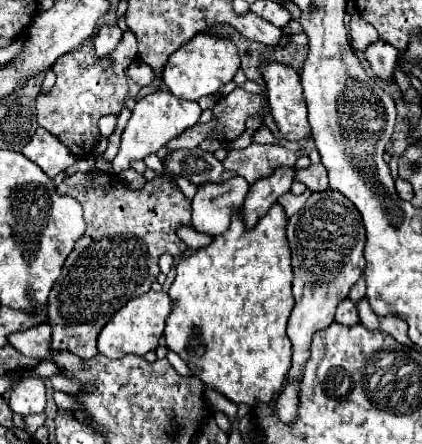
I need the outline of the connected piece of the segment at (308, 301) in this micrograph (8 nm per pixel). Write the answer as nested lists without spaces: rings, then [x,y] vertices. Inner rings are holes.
[[[332,189],[312,193],[306,205],[288,219],[288,241],[294,267],[292,291],[296,299],[296,307],[288,321],[288,337],[294,351],[288,379],[300,379],[304,363],[310,355],[308,349],[312,335],[326,329],[334,321],[336,305],[348,297],[350,287],[360,279],[364,269],[364,233],[360,213],[354,203]]]

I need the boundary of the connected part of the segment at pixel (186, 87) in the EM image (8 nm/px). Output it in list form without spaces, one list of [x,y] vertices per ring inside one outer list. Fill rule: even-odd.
[[[198,33],[188,43],[184,43],[178,51],[174,51],[170,55],[170,59],[162,71],[162,81],[172,95],[176,95],[180,99],[188,99],[188,101],[198,101],[200,97],[212,95],[222,85],[230,83],[238,69],[240,69],[240,57],[238,57],[238,49],[232,41],[218,39],[218,37],[212,37],[206,33]]]

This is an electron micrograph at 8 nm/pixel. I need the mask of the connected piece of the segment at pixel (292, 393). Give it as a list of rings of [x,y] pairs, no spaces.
[[[292,383],[282,389],[282,395],[280,395],[278,407],[276,407],[276,415],[284,423],[292,423],[296,419],[296,409],[298,409],[298,387],[296,387],[296,383]]]

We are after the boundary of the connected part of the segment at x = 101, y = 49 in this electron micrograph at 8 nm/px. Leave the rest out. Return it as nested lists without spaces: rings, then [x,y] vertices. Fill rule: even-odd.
[[[102,25],[100,31],[98,31],[98,35],[94,37],[94,49],[96,49],[96,55],[98,55],[100,59],[104,59],[106,55],[110,55],[110,53],[116,49],[116,45],[120,43],[120,39],[122,39],[120,27]]]

